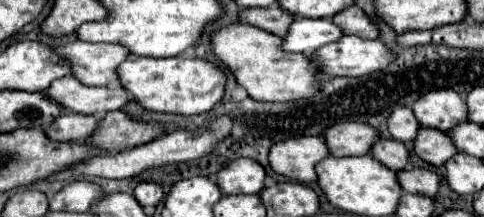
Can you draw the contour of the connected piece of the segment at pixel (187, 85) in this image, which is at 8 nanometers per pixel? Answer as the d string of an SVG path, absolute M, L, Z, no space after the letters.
M168 57L168 59L128 59L118 67L120 85L142 103L144 109L156 113L194 115L210 111L224 95L226 73L206 59Z

